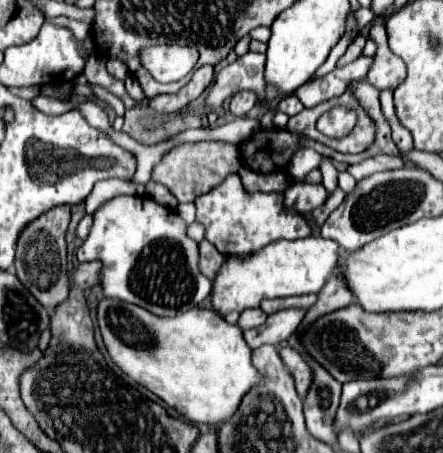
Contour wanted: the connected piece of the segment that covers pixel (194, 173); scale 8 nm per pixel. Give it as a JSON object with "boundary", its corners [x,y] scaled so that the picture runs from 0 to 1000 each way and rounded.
{"boundary":[[[456,311],[456,316],[406,316],[388,325],[343,373],[343,400],[375,408],[406,448],[438,444],[497,408],[515,386],[537,382],[542,338],[533,320],[501,311]]]}

